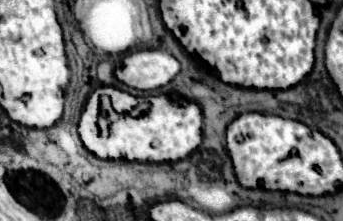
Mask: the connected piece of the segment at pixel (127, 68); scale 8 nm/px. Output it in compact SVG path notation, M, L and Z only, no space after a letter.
M141 49L129 53L115 67L115 77L121 83L143 91L167 85L177 73L179 63L165 49Z

